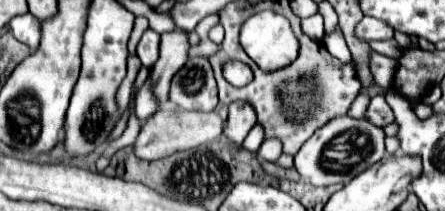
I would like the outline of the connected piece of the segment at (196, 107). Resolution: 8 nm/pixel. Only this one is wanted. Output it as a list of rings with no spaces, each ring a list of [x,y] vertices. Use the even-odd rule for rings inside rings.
[[[192,57],[172,77],[170,101],[184,111],[214,111],[218,87],[206,57]]]

